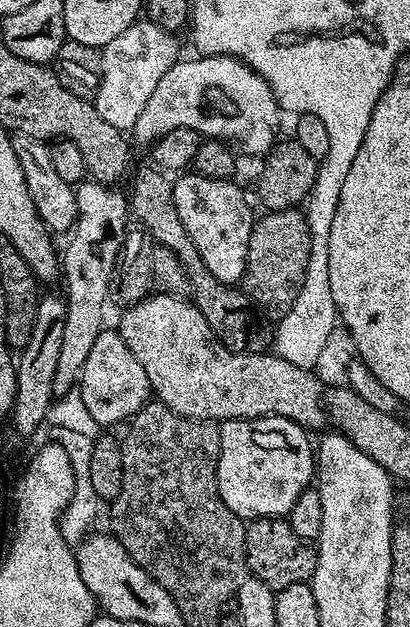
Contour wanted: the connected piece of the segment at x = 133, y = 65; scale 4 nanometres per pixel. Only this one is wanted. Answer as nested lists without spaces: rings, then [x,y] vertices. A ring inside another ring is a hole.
[[[139,20],[120,32],[116,40],[101,47],[102,79],[92,101],[108,124],[123,132],[133,131],[136,116],[140,116],[144,104],[148,104],[148,96],[152,96],[156,84],[160,84],[160,76],[179,61],[178,42],[174,38],[177,37],[171,31],[160,28],[155,22]]]

